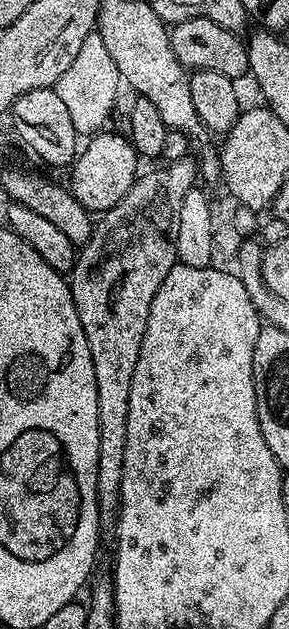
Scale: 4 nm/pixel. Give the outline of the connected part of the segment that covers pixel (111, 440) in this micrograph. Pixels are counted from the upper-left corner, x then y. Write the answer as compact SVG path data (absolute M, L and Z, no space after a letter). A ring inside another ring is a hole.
M187 156L162 164L159 170L143 173L132 184L128 196L95 221L90 239L77 251L74 269L68 275L72 300L88 336L88 348L92 352L92 368L96 368L96 420L100 428L100 456L96 468L96 496L98 520L103 527L118 525L118 511L122 509L122 477L124 476L124 444L128 444L128 396L132 393L132 376L136 372L136 360L140 360L140 344L144 344L144 328L148 328L148 312L152 312L152 299L156 296L164 276L179 265L176 252L176 228L180 220L180 207L184 196L195 189L199 181L197 161Z

